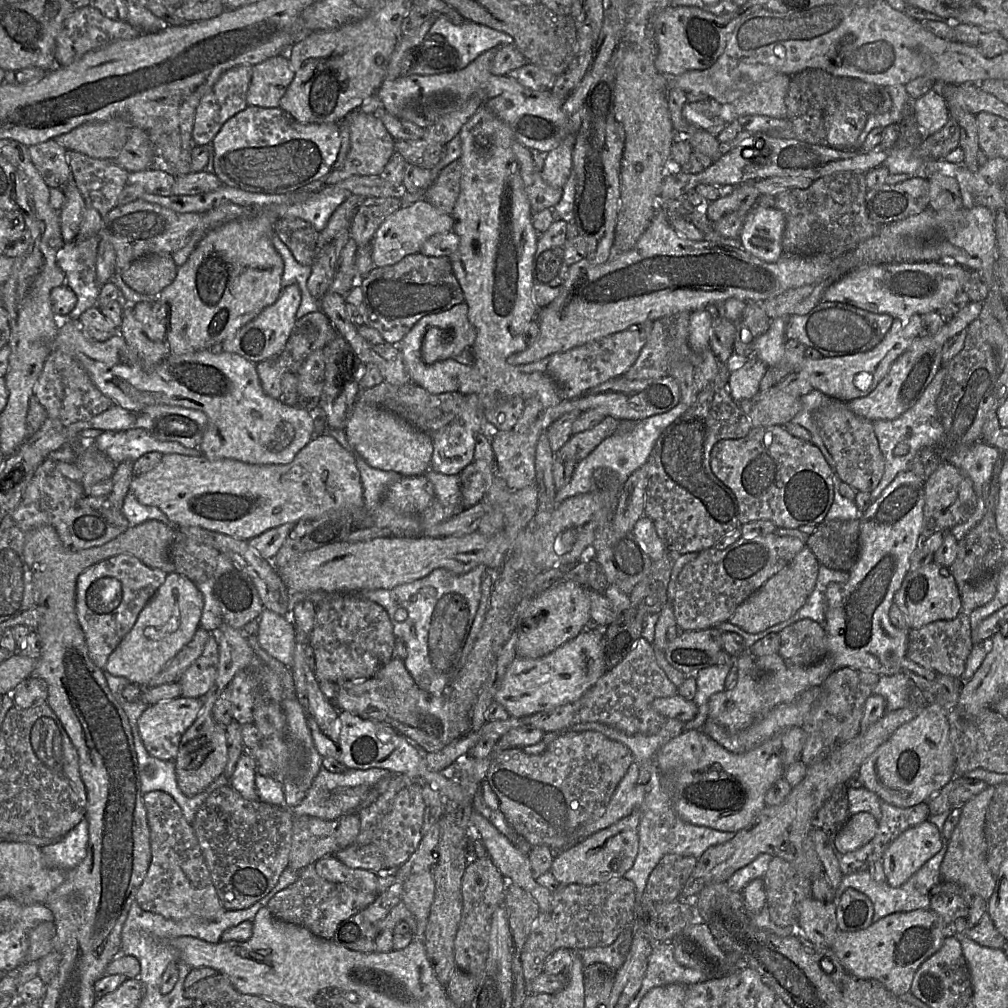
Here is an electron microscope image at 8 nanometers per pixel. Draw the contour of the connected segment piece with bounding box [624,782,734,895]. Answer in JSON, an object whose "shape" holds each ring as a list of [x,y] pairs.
{"shape":[[[662,782],[656,788],[652,788],[652,791],[648,791],[644,804],[639,805],[639,811],[641,819],[638,826],[638,854],[633,866],[624,874],[625,878],[635,884],[638,895],[644,892],[651,872],[665,855],[677,854],[698,858],[709,847],[726,842],[734,836],[733,832],[720,831],[683,820],[675,811],[672,797]]]}

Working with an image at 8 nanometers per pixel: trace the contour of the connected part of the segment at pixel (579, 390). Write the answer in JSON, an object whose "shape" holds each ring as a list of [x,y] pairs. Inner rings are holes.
{"shape":[[[648,320],[632,328],[548,356],[550,359],[545,373],[556,382],[563,399],[575,398],[613,377],[624,375],[635,363],[646,344],[653,323],[654,321]]]}

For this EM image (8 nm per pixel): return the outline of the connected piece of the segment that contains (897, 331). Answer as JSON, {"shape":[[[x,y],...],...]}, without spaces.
{"shape":[[[912,315],[907,319],[893,319],[889,331],[873,349],[841,357],[822,357],[816,360],[804,358],[796,372],[802,374],[814,390],[819,390],[830,398],[848,402],[866,397],[884,379],[893,362],[918,338],[921,323],[920,315]]]}

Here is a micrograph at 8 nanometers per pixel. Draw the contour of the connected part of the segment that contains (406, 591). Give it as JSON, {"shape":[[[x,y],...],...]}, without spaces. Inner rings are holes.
{"shape":[[[478,565],[477,567],[475,567],[474,569],[470,570],[465,574],[457,575],[446,569],[439,568],[439,569],[433,570],[430,574],[428,574],[424,578],[398,585],[392,589],[377,589],[377,590],[366,590],[366,591],[358,592],[361,594],[363,598],[379,604],[387,611],[390,621],[393,625],[393,633],[396,639],[402,640],[407,649],[407,657],[404,660],[405,667],[407,668],[407,670],[413,677],[416,685],[420,689],[427,691],[433,695],[443,695],[444,693],[447,694],[447,687],[449,686],[450,682],[452,681],[456,673],[459,671],[459,661],[462,655],[462,650],[465,646],[466,640],[468,638],[468,634],[470,632],[471,626],[473,624],[475,615],[479,607],[479,603],[481,599],[481,583],[483,580],[483,576],[486,573],[486,569],[487,569],[486,566]]]}

